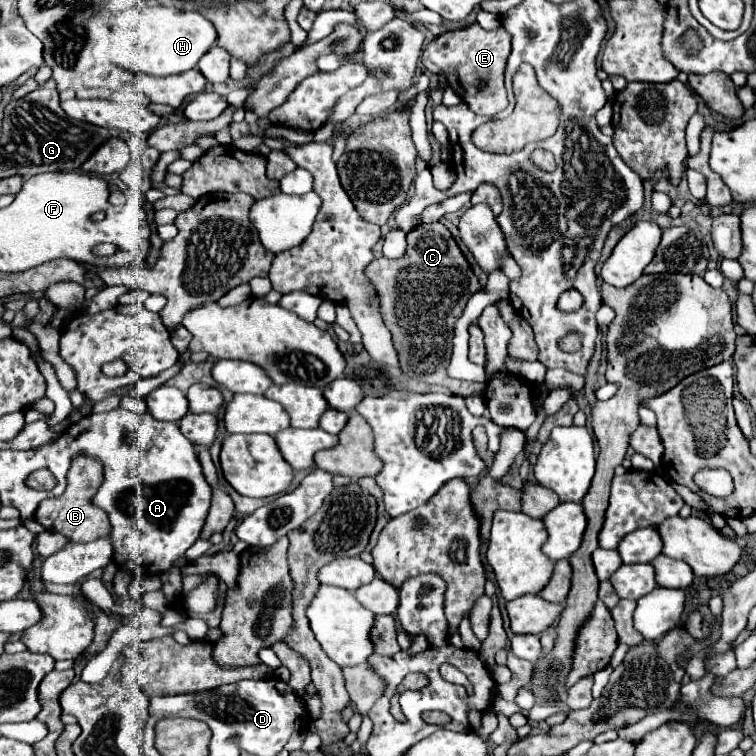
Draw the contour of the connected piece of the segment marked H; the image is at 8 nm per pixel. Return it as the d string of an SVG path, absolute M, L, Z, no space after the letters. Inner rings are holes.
M143 6L121 12L111 22L113 42L105 58L115 66L151 76L173 76L197 68L197 62L209 52L217 40L213 24L199 12L185 12L165 6ZM139 28L139 34L133 32Z

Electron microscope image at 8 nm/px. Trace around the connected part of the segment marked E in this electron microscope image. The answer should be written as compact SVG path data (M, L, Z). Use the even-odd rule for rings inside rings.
M473 24L469 28L447 32L447 34L435 38L425 48L425 52L421 56L421 62L429 72L443 72L449 80L449 86L459 94L461 100L465 100L469 104L469 108L473 112L483 114L483 116L495 116L503 108L507 108L507 94L505 94L505 86L503 86L503 70L505 70L509 50L511 50L511 38L509 38L509 34L505 34L503 28L487 32L479 24Z

